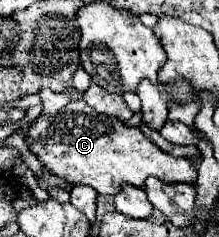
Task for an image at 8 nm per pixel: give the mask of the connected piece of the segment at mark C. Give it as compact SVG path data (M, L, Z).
M77 106L77 110L87 110L87 118L75 120L79 112L69 114L57 112L49 118L39 118L27 132L25 142L29 150L43 162L43 166L55 176L69 180L73 184L87 184L99 194L115 196L123 184L133 184L143 188L149 176L161 182L185 182L193 184L197 180L197 168L191 166L187 158L175 158L153 144L139 128L127 128L121 120L95 112L91 106Z

